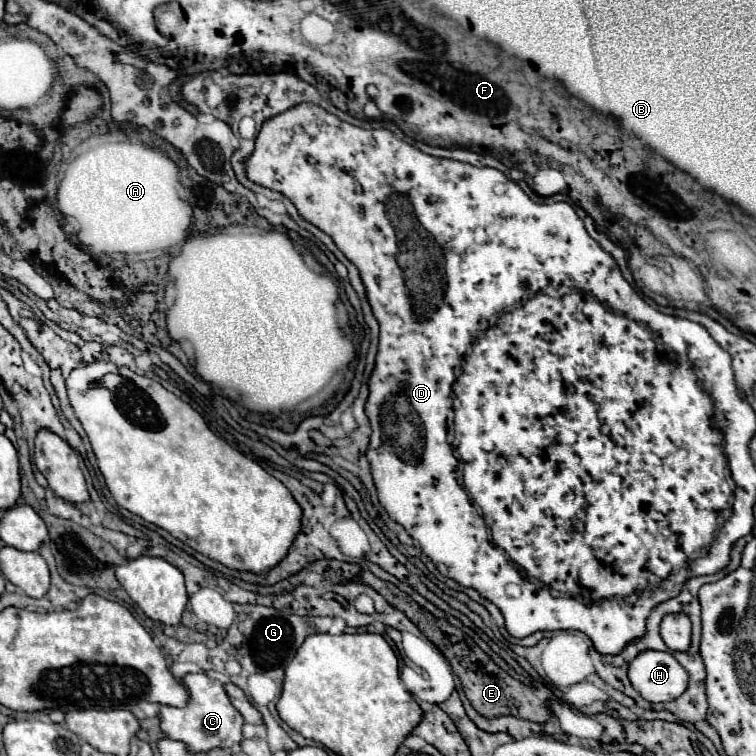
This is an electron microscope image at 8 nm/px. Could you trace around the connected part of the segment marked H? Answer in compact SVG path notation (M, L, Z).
M645 650L629 664L633 688L649 702L669 702L687 690L687 670L671 652Z

